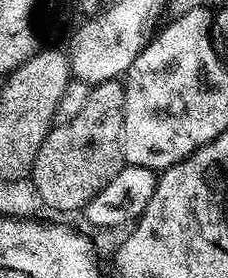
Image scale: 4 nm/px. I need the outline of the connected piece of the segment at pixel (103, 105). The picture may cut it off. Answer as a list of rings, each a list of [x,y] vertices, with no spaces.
[[[112,78],[106,82],[96,83],[90,89],[89,95],[87,96],[87,104],[83,104],[81,111],[77,113],[67,124],[56,124],[53,129],[49,131],[49,135],[43,140],[43,144],[39,144],[39,152],[35,156],[35,164],[31,171],[31,179],[34,182],[35,188],[38,189],[39,196],[41,197],[42,203],[46,207],[53,210],[77,210],[77,212],[84,211],[85,206],[88,205],[93,197],[99,195],[99,192],[103,191],[103,188],[107,184],[114,180],[115,176],[118,176],[119,172],[124,169],[127,165],[125,161],[125,149],[121,141],[123,140],[123,116],[125,115],[125,88],[124,85],[118,79]]]

